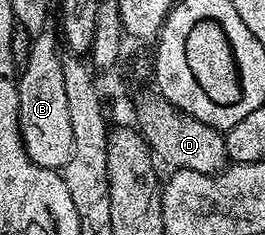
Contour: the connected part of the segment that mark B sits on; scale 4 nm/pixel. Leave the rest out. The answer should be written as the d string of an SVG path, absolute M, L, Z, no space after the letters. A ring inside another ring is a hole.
M45 28L33 37L28 63L20 70L19 126L27 155L40 167L60 170L73 151L70 110L67 107L65 76L62 73L60 40L57 33Z

